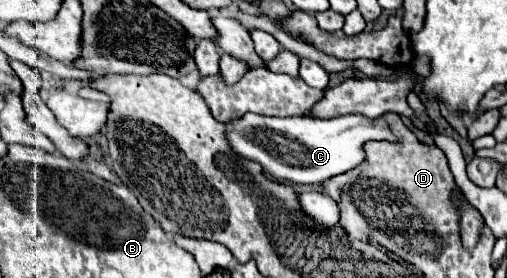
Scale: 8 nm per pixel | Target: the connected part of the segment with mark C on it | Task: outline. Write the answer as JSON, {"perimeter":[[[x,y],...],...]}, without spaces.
{"perimeter":[[[248,113],[242,119],[236,119],[228,125],[228,141],[232,149],[256,163],[262,165],[264,171],[268,171],[278,181],[288,183],[308,183],[308,185],[320,185],[330,177],[336,177],[344,171],[350,171],[352,167],[360,165],[364,161],[364,143],[368,141],[398,141],[398,137],[390,131],[388,123],[380,119],[370,119],[360,113],[342,115],[334,119],[318,119],[318,117],[264,117],[256,113]]]}

